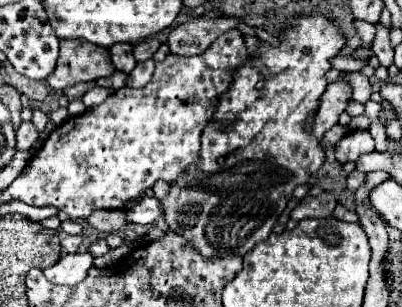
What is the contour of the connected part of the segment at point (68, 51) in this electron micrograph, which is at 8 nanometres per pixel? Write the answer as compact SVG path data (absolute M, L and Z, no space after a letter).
M61 39L59 61L47 83L61 91L69 85L111 77L113 73L115 69L105 47L85 43L85 39Z

